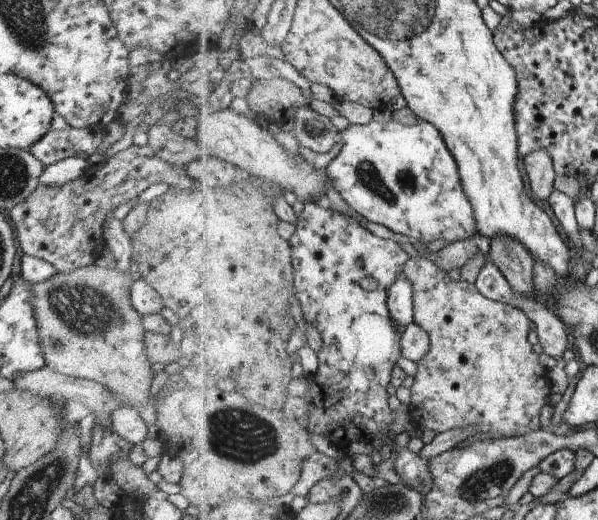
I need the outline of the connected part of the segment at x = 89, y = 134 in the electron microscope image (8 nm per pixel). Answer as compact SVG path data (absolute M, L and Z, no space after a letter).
M85 127L49 130L29 146L28 152L45 167L71 156L87 160L99 147L101 140L101 131L92 131Z

